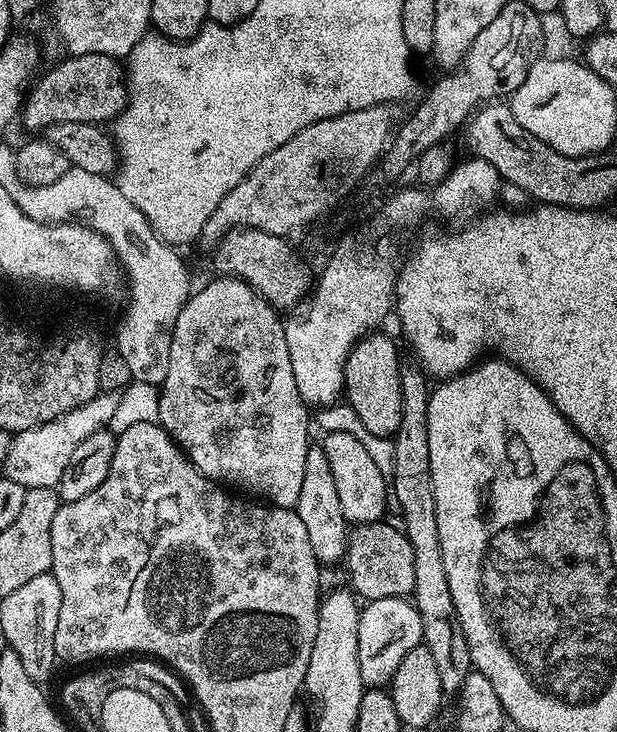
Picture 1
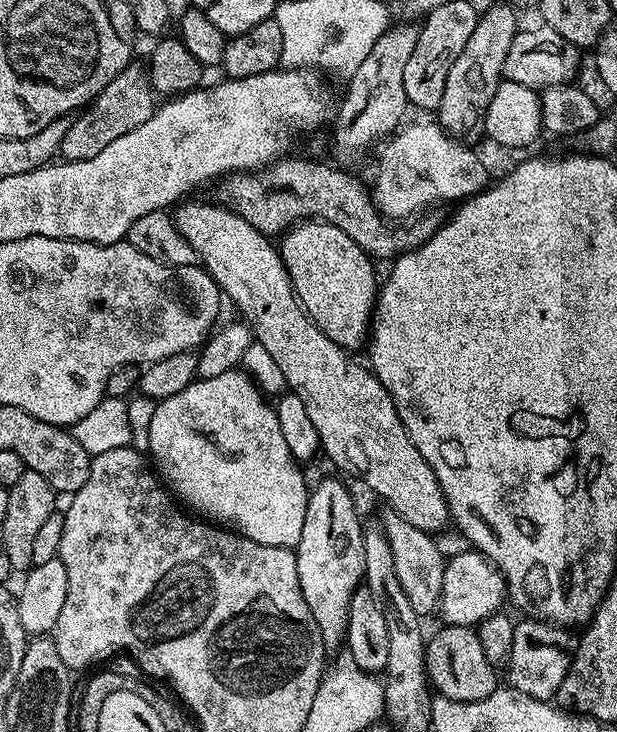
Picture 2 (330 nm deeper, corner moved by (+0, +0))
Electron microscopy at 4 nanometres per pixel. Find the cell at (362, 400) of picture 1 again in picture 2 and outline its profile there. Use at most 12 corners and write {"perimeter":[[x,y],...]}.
{"perimeter":[[324,220],[278,240],[318,330],[345,350],[370,336],[369,256]]}

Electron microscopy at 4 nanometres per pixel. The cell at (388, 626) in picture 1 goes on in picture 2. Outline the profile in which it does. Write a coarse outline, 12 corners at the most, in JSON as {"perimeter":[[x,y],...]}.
{"perimeter":[[475,550],[449,555],[438,616],[463,628],[501,611],[504,575]]}

